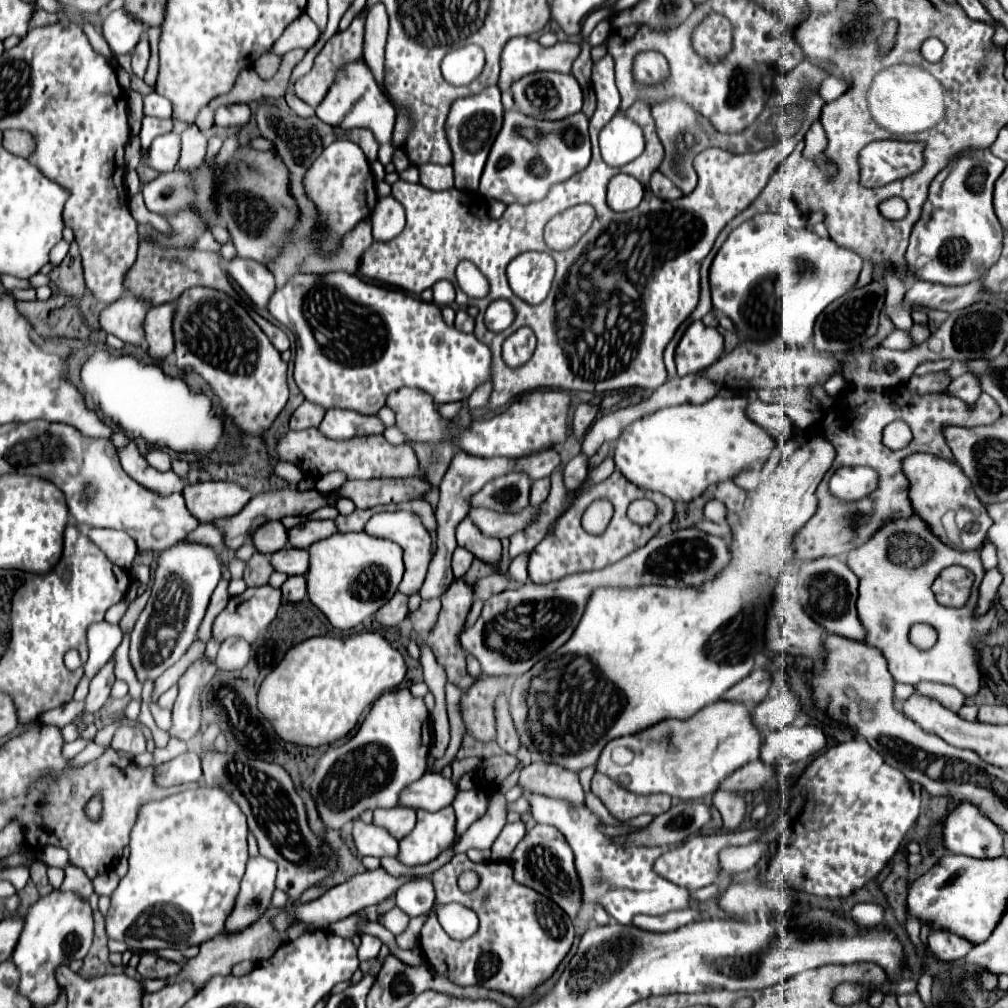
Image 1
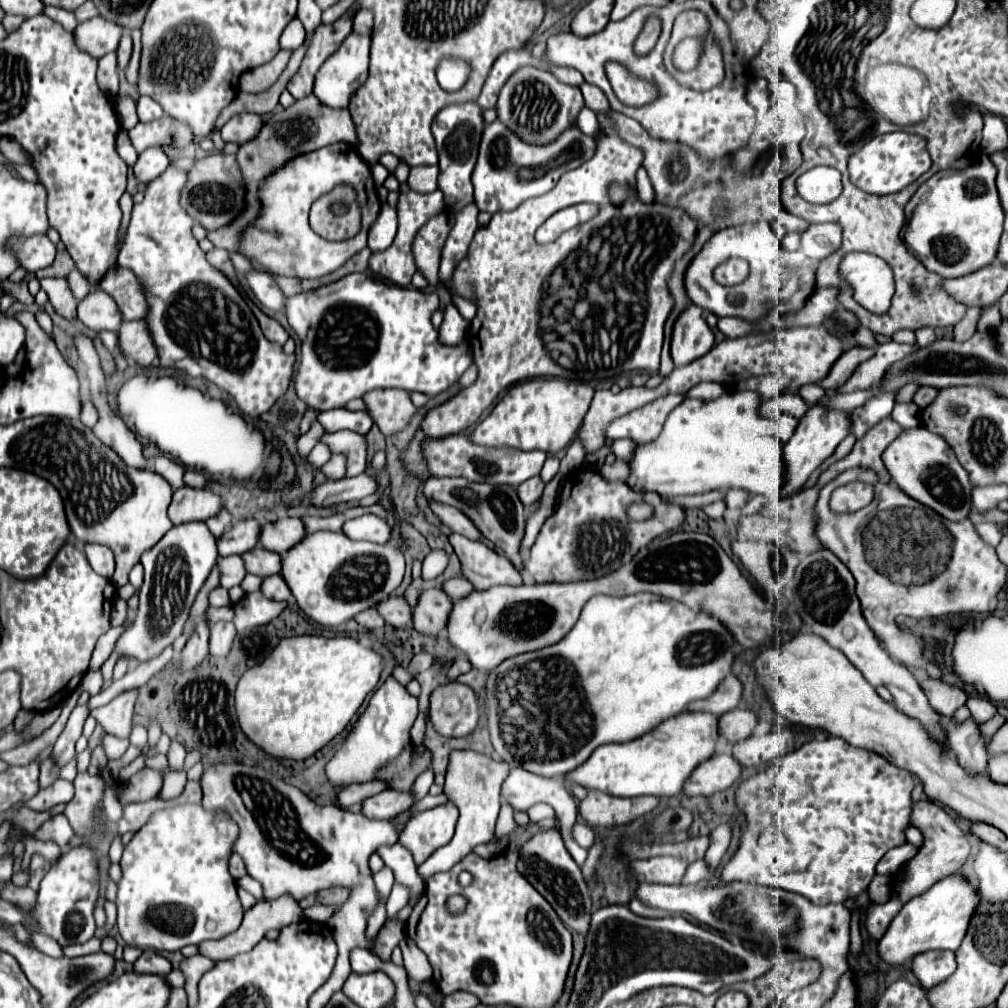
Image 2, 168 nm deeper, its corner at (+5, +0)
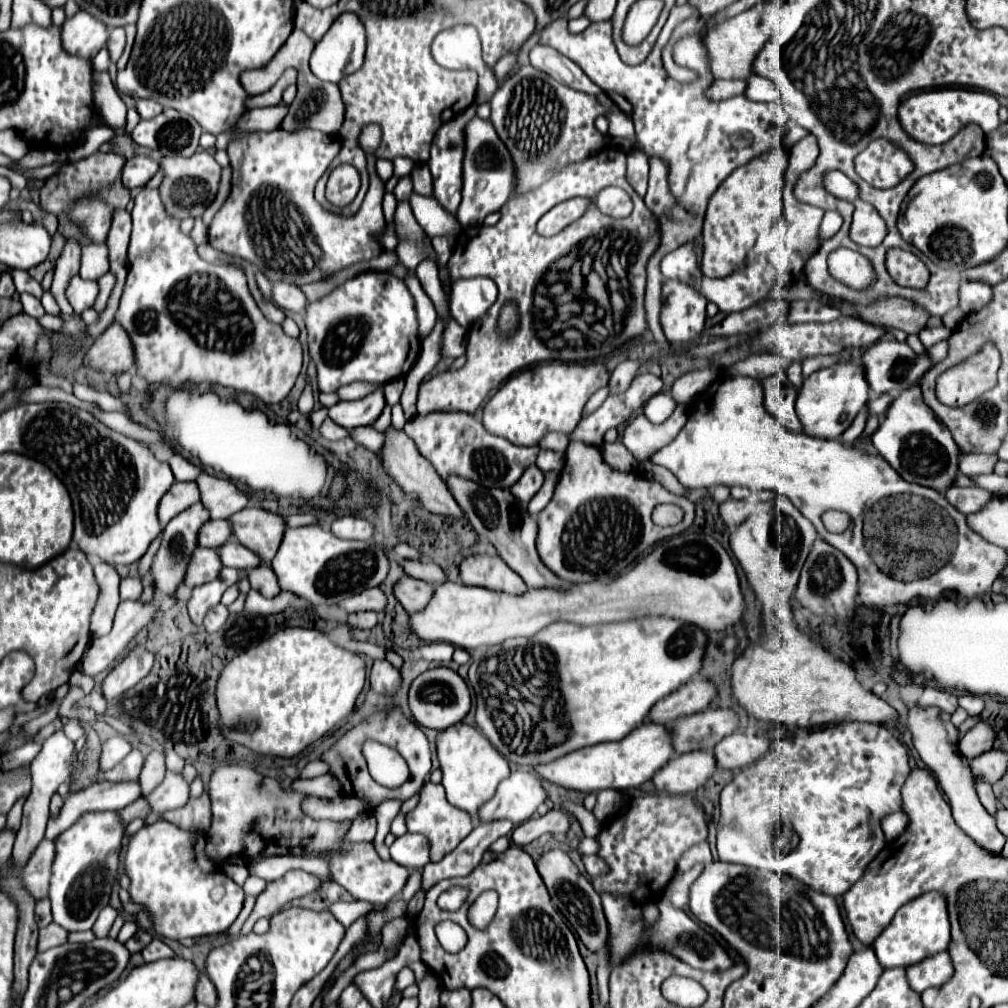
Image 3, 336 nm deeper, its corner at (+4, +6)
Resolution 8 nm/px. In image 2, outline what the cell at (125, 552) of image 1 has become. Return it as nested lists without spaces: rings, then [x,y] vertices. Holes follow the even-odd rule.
[[[86,543],[84,551],[86,551],[86,557],[88,557],[92,569],[102,577],[112,579],[112,573],[116,569],[114,551],[108,545],[100,545],[100,543]]]

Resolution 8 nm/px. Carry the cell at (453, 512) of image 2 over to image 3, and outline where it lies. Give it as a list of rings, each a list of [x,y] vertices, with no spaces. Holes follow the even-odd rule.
[[[389,425],[385,429],[385,443],[381,447],[379,453],[381,465],[385,469],[385,473],[405,491],[405,493],[417,493],[419,501],[423,503],[425,509],[429,509],[431,513],[441,513],[441,515],[451,515],[451,517],[461,517],[461,509],[457,505],[457,501],[453,499],[453,495],[449,493],[447,485],[443,483],[443,479],[435,473],[433,465],[417,451],[415,443],[405,435],[405,431],[395,429],[393,425]]]

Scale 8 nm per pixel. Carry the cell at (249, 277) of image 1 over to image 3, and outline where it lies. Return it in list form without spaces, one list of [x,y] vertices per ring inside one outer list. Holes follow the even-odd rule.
[[[281,281],[273,285],[273,301],[287,313],[303,313],[309,303],[299,287]]]

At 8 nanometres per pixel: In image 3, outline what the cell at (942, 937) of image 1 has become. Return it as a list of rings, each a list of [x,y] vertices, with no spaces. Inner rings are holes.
[[[943,951],[935,957],[927,957],[927,961],[921,961],[919,965],[911,965],[911,969],[907,969],[907,983],[913,991],[921,993],[929,987],[939,987],[947,983],[951,979],[951,973],[951,957],[947,957],[947,951]]]

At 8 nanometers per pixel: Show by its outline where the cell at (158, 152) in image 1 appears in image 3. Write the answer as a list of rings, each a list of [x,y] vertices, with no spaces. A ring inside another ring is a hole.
[[[135,155],[125,163],[125,167],[121,171],[121,183],[127,189],[145,187],[147,181],[157,173],[157,169],[159,169],[157,161],[143,157],[143,155]]]

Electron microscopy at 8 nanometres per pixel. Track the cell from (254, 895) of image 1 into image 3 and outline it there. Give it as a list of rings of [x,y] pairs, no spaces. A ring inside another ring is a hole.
[[[249,877],[247,881],[245,881],[245,885],[243,885],[243,889],[245,889],[245,893],[247,895],[259,895],[263,889],[265,889],[265,881],[263,879],[259,879],[259,877]]]

